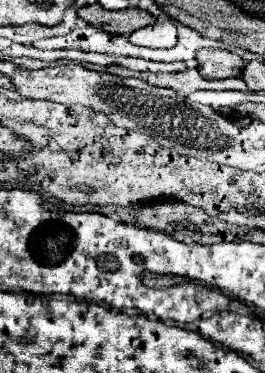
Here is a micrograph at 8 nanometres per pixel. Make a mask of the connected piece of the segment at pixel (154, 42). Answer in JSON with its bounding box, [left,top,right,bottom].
[128,20,176,48]

